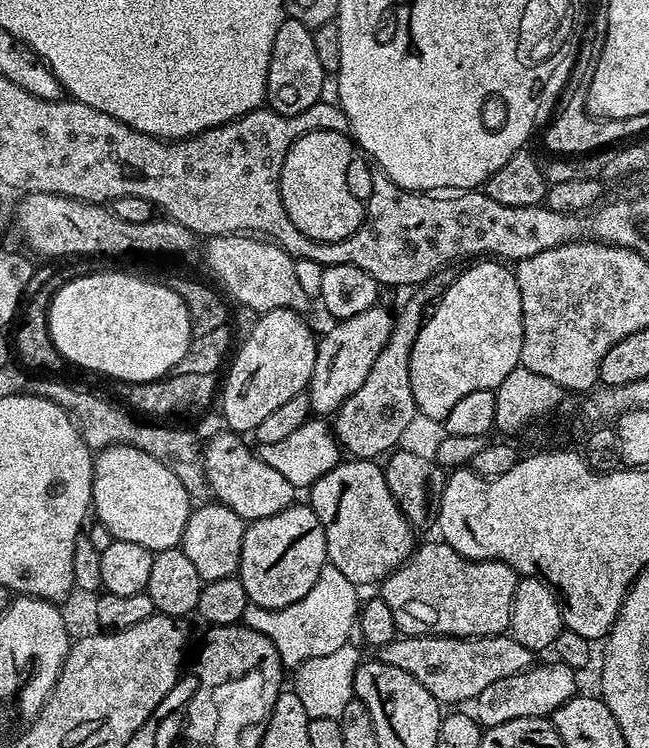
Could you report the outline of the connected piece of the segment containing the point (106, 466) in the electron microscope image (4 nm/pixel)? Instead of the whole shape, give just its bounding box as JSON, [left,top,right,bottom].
[92,444,194,554]

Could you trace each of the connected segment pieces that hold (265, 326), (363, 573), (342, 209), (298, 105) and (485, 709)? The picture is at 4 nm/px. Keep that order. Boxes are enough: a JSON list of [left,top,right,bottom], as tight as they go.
[[218,308,318,434],[310,458,417,586],[279,130,366,241],[266,18,326,116],[474,662,577,729]]

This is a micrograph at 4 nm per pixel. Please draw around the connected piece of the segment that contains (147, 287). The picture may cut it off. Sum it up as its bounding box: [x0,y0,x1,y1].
[48,271,193,382]

